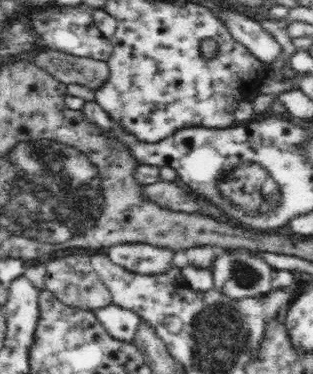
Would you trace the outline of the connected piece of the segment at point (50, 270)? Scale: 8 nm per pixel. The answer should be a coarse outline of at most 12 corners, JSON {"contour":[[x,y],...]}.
{"contour":[[88,256],[46,262],[45,289],[94,311],[112,295]]}

